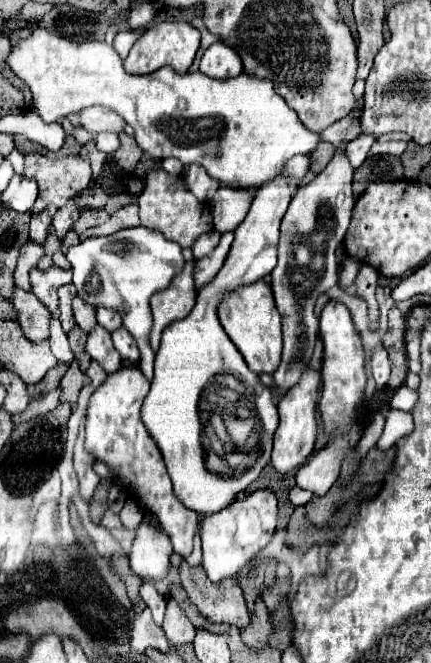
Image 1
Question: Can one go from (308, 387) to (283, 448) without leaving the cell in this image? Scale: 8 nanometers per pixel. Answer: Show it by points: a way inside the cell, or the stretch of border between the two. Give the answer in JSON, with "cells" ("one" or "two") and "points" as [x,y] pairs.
{"cells":"one","points":[[292,418]]}

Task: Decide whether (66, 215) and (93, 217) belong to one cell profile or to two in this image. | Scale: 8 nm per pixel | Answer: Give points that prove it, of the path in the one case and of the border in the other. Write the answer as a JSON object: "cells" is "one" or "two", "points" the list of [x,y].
{"cells":"two","points":[[71,230],[72,225],[79,219],[81,211]]}

